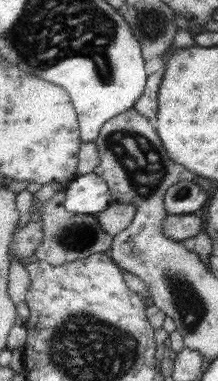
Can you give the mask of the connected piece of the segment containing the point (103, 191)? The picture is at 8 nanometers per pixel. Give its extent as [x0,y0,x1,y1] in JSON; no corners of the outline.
[64,172,111,215]

